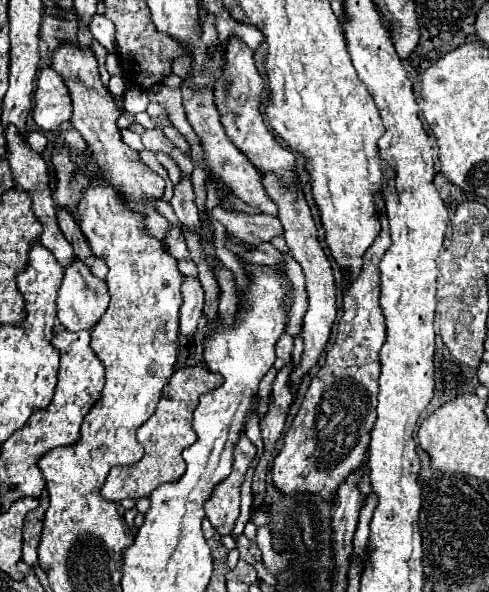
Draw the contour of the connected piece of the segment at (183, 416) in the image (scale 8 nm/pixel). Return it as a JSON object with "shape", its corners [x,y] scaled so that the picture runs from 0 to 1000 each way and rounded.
{"shape":[[[368,620],[356,633],[352,644],[335,654],[331,674],[315,694],[315,701],[282,721],[282,745],[294,755],[294,772],[274,782],[270,789],[229,789],[213,819],[209,819],[209,836],[221,846],[249,846],[249,843],[286,843],[303,840],[319,823],[331,816],[348,816],[368,809],[376,799],[376,775],[372,762],[389,755],[401,745],[401,731],[393,725],[393,698],[405,684],[405,671],[450,654],[454,637],[446,630],[425,627],[421,620]]]}

